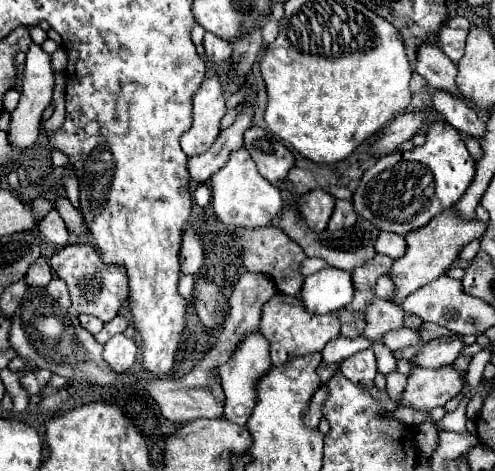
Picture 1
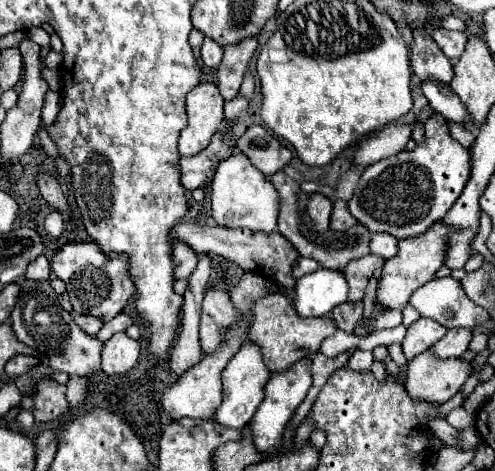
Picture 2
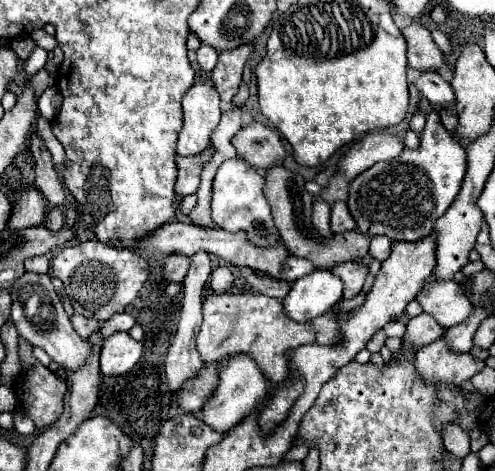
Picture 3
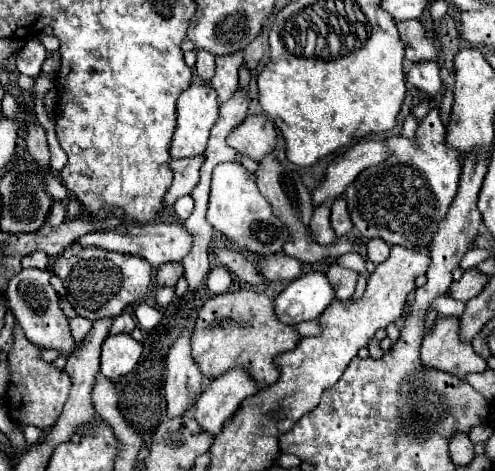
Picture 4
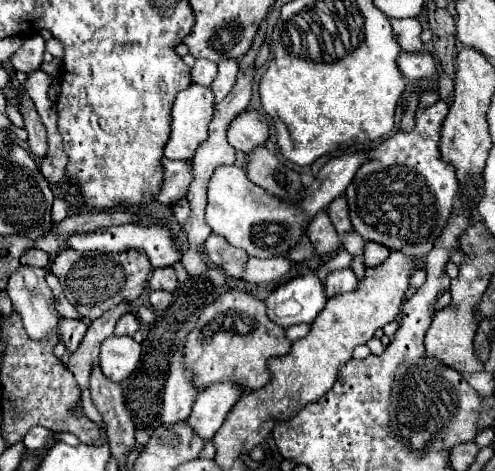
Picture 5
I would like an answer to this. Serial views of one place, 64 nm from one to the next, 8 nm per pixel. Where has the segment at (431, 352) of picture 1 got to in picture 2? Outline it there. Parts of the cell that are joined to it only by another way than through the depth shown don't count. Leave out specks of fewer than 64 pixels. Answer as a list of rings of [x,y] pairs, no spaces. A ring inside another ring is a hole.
[[[448,330],[448,334],[438,340],[434,346],[430,346],[430,352],[434,354],[434,358],[438,360],[446,360],[446,358],[458,358],[466,352],[468,344],[470,344],[472,334],[462,330]]]

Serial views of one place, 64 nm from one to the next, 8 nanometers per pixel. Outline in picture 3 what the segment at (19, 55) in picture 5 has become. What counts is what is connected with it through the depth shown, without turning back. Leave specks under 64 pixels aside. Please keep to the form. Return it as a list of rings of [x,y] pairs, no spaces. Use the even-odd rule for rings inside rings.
[[[34,48],[34,52],[32,52],[32,56],[24,62],[24,70],[32,76],[32,74],[36,74],[40,68],[44,68],[44,64],[46,64],[46,50],[42,50],[42,48]]]

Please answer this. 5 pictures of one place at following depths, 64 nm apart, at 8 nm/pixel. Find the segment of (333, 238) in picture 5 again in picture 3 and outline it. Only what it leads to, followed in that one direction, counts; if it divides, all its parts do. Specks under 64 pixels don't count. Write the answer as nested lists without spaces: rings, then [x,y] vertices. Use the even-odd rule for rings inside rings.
[[[322,198],[314,200],[312,206],[312,224],[320,234],[330,234],[330,204]]]

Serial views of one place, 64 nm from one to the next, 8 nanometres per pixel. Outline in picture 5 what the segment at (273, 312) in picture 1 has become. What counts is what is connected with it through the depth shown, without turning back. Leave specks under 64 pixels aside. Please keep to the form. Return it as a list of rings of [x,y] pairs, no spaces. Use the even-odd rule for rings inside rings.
[[[228,290],[208,304],[184,340],[184,360],[194,372],[196,386],[208,388],[216,382],[238,382],[244,388],[256,390],[272,380],[268,372],[268,358],[284,356],[292,348],[286,330],[274,324],[266,314],[264,300],[240,290]]]

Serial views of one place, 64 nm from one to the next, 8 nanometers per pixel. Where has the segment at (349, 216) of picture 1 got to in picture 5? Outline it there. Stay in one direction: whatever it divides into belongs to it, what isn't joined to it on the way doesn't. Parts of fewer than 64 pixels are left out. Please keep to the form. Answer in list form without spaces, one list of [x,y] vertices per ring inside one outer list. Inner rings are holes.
[[[340,196],[336,198],[334,202],[330,202],[328,206],[328,216],[336,228],[336,232],[340,236],[344,236],[346,232],[352,230],[352,224],[350,224],[350,218],[348,218],[348,206],[346,206],[346,198]]]

